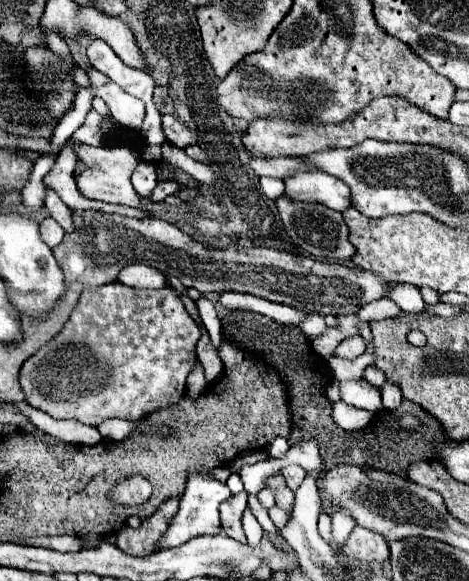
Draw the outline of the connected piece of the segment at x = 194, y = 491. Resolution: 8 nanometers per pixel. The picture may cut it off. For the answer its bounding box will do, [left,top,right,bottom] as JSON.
[158,469,230,551]

